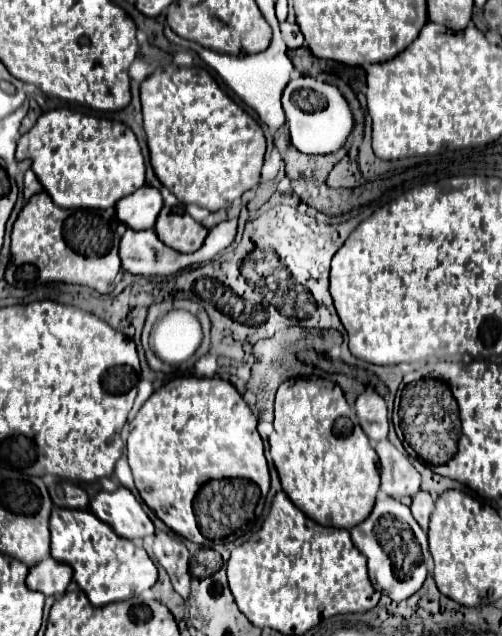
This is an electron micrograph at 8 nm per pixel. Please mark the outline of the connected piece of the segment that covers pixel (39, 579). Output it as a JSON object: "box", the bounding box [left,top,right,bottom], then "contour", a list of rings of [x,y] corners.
{"box":[27,558,73,596],"contour":[[[45,558],[33,568],[29,568],[27,586],[31,590],[43,592],[45,596],[61,596],[67,590],[71,576],[73,576],[73,570],[69,564],[57,562],[53,558]]]}

